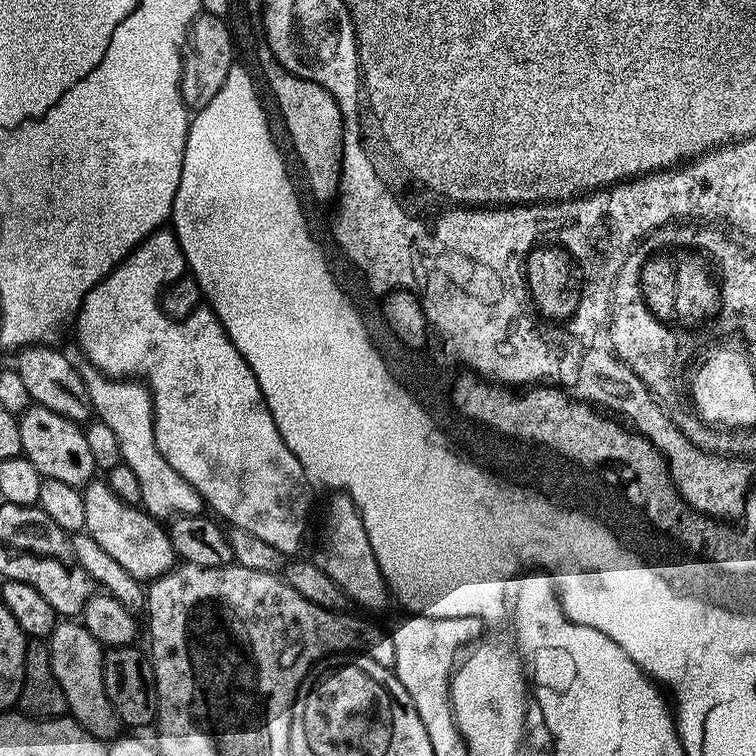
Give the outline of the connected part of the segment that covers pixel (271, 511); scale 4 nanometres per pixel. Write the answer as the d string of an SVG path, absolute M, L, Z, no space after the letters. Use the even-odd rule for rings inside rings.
M157 230L145 238L124 259L120 267L115 268L106 279L96 287L91 288L87 296L84 297L78 309L78 315L75 317L75 319L77 318L76 336L80 339L80 348L88 355L87 363L99 368L104 375L113 378L139 378L143 381L152 394L154 442L158 446L162 458L166 458L166 462L170 462L170 466L174 466L174 470L178 470L178 474L182 474L182 478L186 478L186 482L190 482L190 486L196 488L201 501L207 507L209 504L222 519L229 520L227 523L231 527L241 528L252 535L257 535L264 542L268 542L270 546L276 547L279 552L283 554L296 552L303 546L304 531L308 528L308 484L310 485L310 480L304 467L300 465L300 459L292 453L290 446L286 446L286 442L274 422L272 412L264 400L262 390L247 362L240 357L235 346L228 341L224 329L220 327L220 321L212 315L211 311L200 312L200 316L196 316L196 320L188 320L188 324L180 324L180 328L176 328L176 324L168 324L168 320L164 320L164 316L160 316L160 312L156 312L156 288L160 288L160 284L164 284L164 280L172 280L172 275L185 267L184 257L180 253L180 244L177 243L176 237L171 231Z

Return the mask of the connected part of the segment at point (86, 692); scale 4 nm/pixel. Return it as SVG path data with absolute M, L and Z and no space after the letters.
M80 622L57 623L47 637L46 643L52 659L54 678L58 678L58 682L66 694L71 719L75 720L81 728L85 728L91 736L111 737L117 731L115 728L118 728L118 721L115 710L112 709L106 698L106 686L104 685L105 649L85 630L83 623Z

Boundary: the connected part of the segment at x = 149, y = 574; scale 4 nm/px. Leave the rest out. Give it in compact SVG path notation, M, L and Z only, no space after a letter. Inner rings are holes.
M89 479L82 489L86 506L84 532L92 536L106 554L110 554L123 570L139 582L151 582L171 571L178 557L161 521L155 516L149 516L143 507L127 504L112 493L107 482L96 479Z

